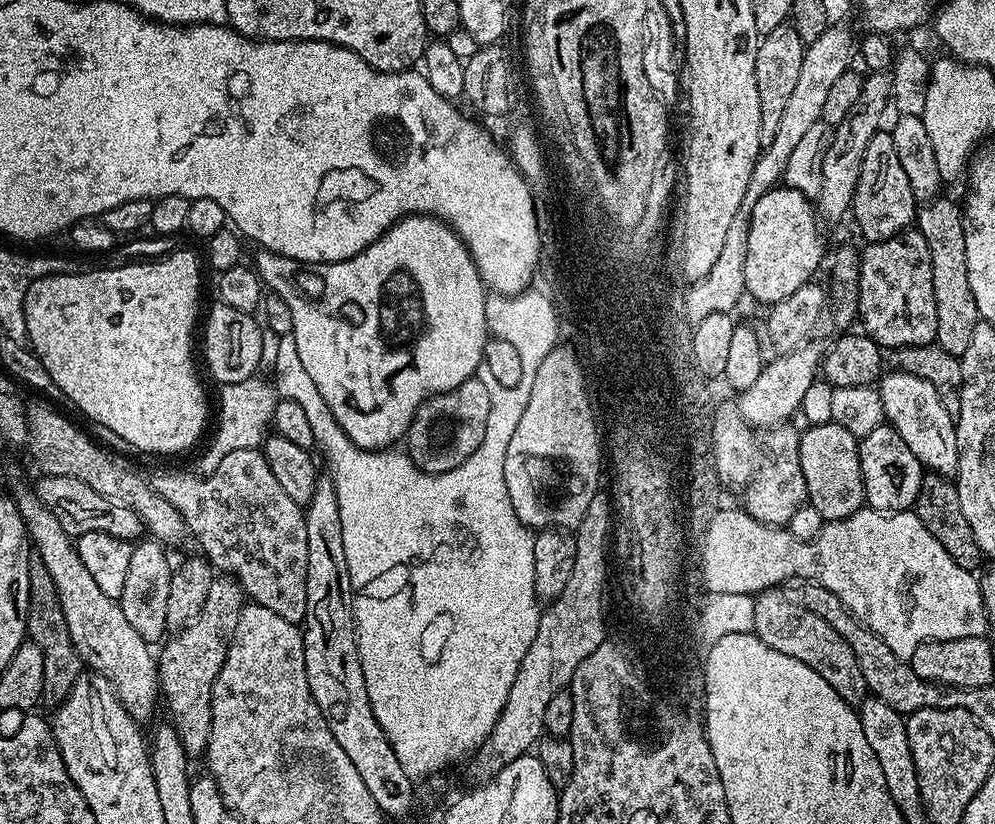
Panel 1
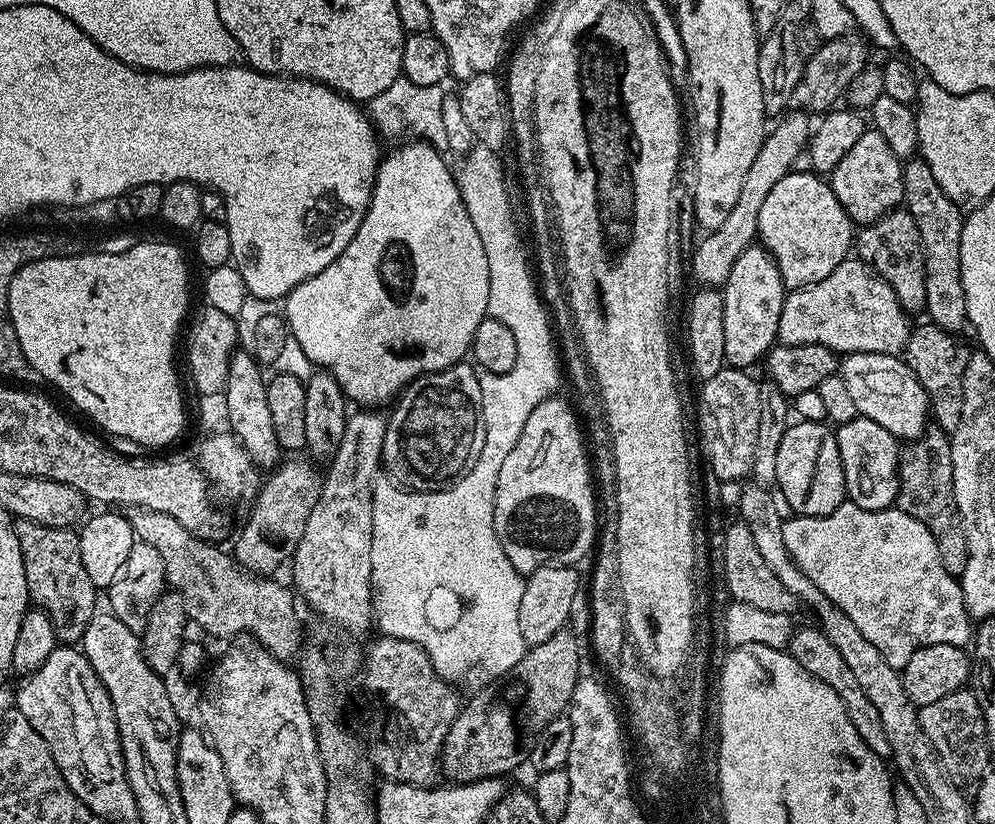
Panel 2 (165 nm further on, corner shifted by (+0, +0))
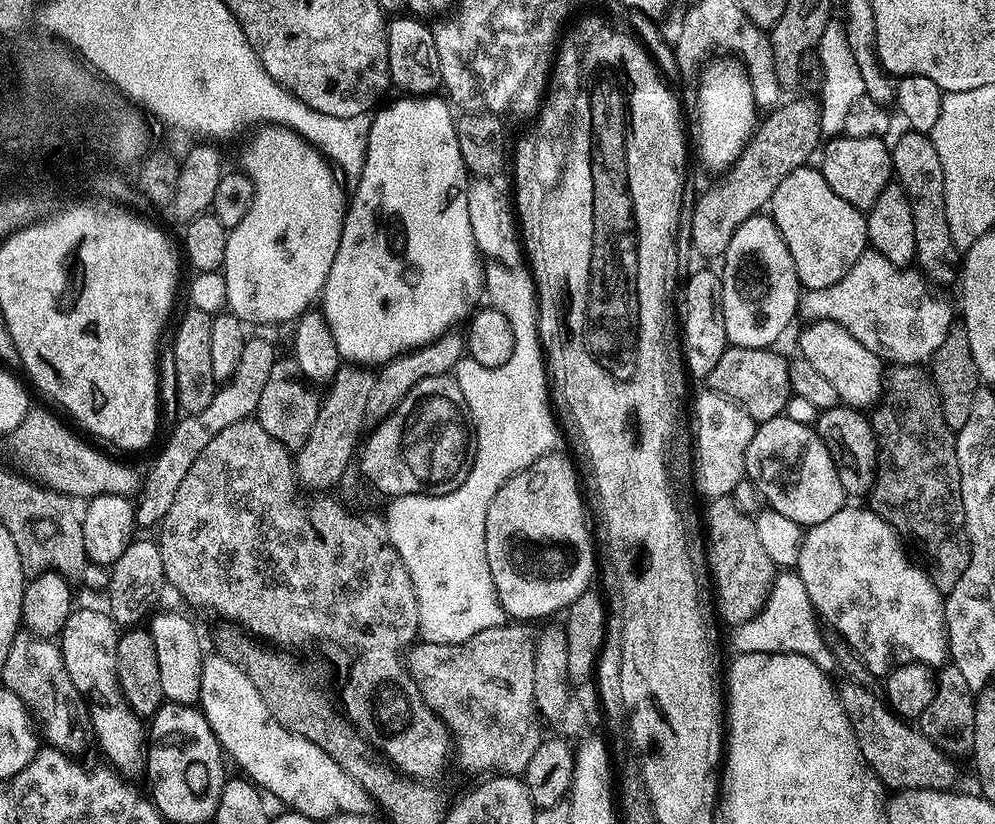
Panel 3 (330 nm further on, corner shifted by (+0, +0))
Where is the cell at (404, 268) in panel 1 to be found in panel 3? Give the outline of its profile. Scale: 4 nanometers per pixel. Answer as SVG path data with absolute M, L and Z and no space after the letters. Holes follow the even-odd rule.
M429 94L400 98L404 100L396 100L393 104L386 105L384 109L381 107L372 116L370 138L368 139L362 174L354 184L356 193L353 196L351 193L350 199L347 201L342 238L338 242L338 254L334 254L334 262L330 266L330 274L326 278L322 293L322 304L324 300L322 311L330 326L330 334L334 334L334 342L338 346L341 361L349 364L383 366L404 352L411 352L413 348L421 348L434 342L440 336L453 331L459 320L461 322L467 321L477 307L476 299L479 296L481 299L482 293L485 291L485 269L482 267L482 253L474 242L474 230L470 230L470 210L466 210L470 173L464 166L464 159L458 146L454 112L448 109L449 101L447 99L444 99L445 101L439 100L438 97L439 95Z

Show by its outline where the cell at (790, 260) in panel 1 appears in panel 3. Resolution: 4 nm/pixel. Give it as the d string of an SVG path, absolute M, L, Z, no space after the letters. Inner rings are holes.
M803 166L786 174L774 191L770 215L790 250L790 258L794 258L794 270L805 289L834 286L869 247L865 213L850 206L846 198L838 198L819 168Z

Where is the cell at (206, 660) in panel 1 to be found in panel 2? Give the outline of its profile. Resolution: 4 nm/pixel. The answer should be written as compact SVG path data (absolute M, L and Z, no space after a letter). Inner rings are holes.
M288 458L280 467L263 481L256 499L251 505L248 525L236 540L234 559L241 569L252 574L272 574L280 563L291 561L298 542L302 542L302 530L306 530L306 518L314 510L314 502L320 497L321 473L316 473L317 465L311 459Z

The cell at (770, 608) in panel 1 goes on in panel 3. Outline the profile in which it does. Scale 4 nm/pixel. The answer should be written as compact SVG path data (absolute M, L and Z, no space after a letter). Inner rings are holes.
M845 679L845 684L839 685L838 691L840 701L850 718L850 730L854 730L854 738L858 738L858 750L862 750L862 758L874 770L874 774L880 779L885 789L899 790L901 788L933 788L939 792L951 789L956 780L956 768L953 757L935 748L933 744L924 737L919 727L913 726L909 721L899 717L879 695L875 696L873 690L867 684L858 684L855 680Z

